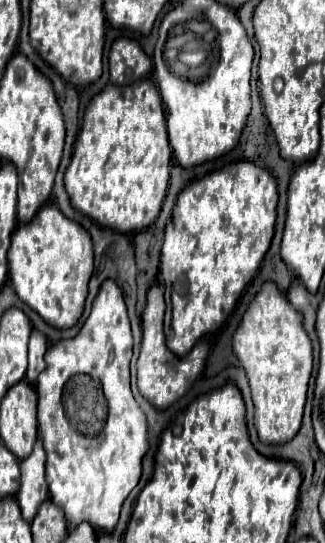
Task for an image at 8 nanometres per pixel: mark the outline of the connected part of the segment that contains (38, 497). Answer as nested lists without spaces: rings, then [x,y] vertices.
[[[38,438],[32,454],[20,462],[22,480],[20,480],[16,502],[20,506],[24,520],[28,522],[36,516],[38,506],[48,498],[48,484],[44,480],[44,464],[46,464],[46,452],[44,452],[42,440]]]

